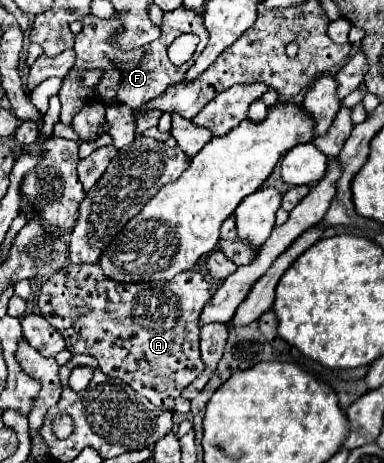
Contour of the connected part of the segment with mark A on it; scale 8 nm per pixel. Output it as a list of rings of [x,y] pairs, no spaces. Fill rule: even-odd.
[[[79,263],[79,265],[67,265],[63,267],[57,275],[51,275],[41,291],[39,291],[39,307],[41,307],[41,313],[49,319],[49,323],[63,335],[65,339],[65,345],[67,349],[77,355],[77,353],[87,353],[87,355],[93,355],[97,361],[99,361],[99,369],[111,377],[119,377],[121,381],[129,383],[139,395],[147,397],[149,401],[153,401],[153,405],[161,407],[161,409],[169,409],[173,411],[173,399],[203,371],[203,363],[201,363],[201,351],[199,351],[199,315],[203,311],[203,307],[209,303],[211,299],[211,291],[209,291],[209,283],[205,281],[205,277],[193,269],[185,271],[185,273],[179,273],[177,277],[173,277],[171,281],[165,281],[165,283],[117,283],[117,281],[111,281],[103,275],[103,271],[97,267],[97,265],[87,265],[87,263]]]

